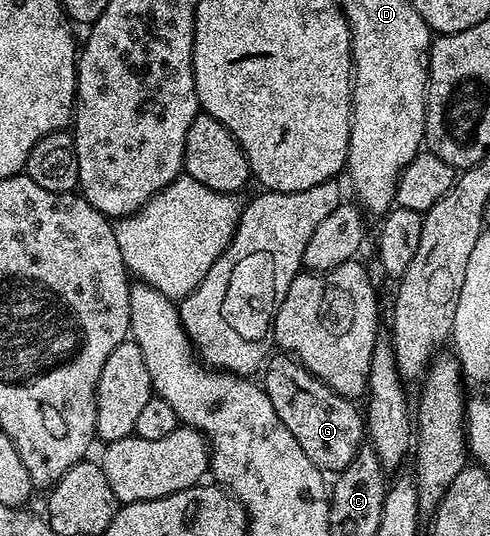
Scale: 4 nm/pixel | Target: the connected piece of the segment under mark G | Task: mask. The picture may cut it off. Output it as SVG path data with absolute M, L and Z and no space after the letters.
M292 354L275 355L264 368L263 386L267 397L271 397L271 405L275 405L275 413L279 413L279 421L291 429L291 437L299 441L303 453L321 472L340 473L347 469L363 443L363 415L358 404L335 393L322 379L316 379Z

